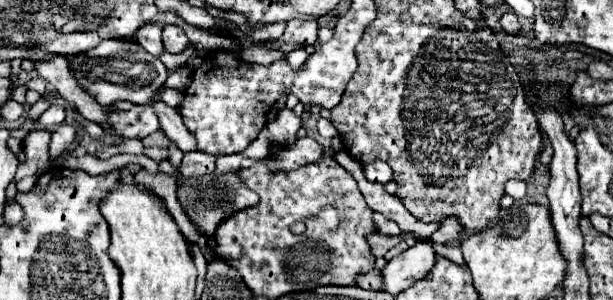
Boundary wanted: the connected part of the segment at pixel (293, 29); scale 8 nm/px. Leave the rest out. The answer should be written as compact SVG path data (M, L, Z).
M294 19L294 21L290 21L290 25L286 25L286 31L284 31L282 39L274 41L272 47L282 49L284 55L286 55L300 45L314 45L318 41L316 31L318 31L316 19L306 19L306 21Z

